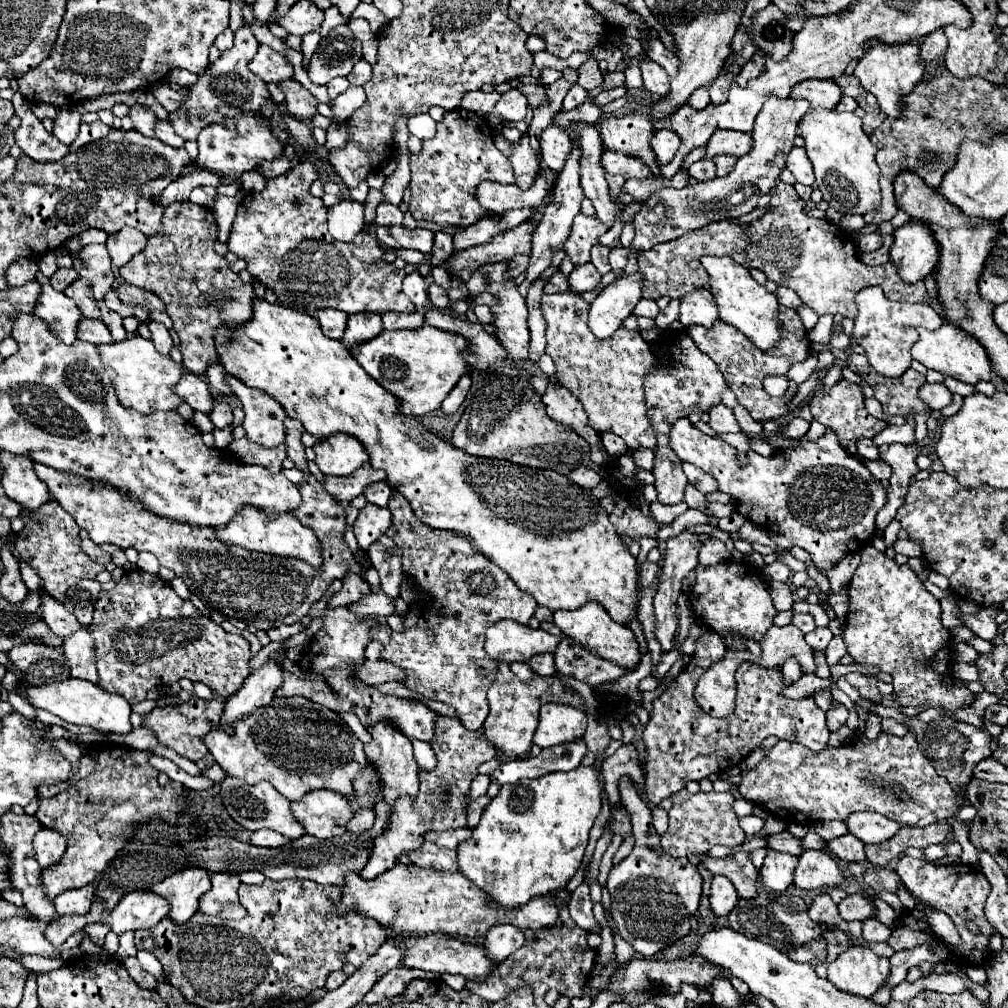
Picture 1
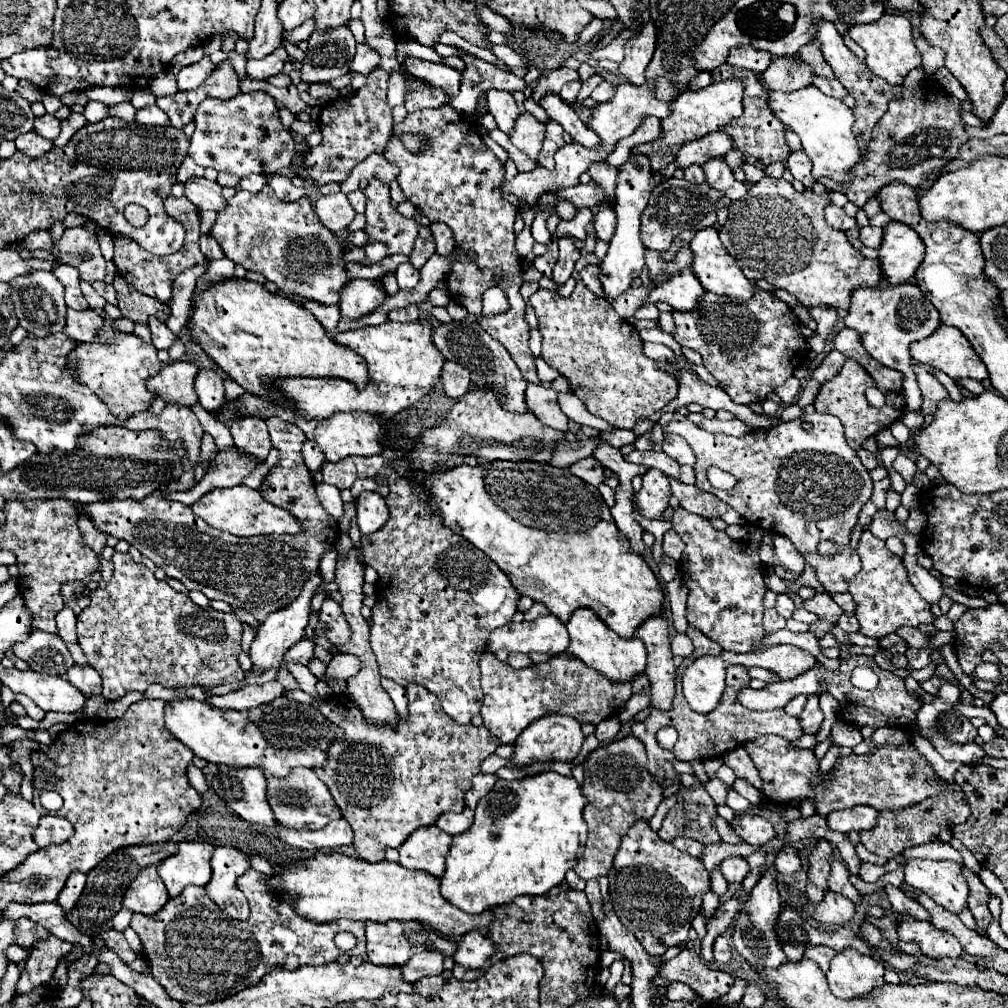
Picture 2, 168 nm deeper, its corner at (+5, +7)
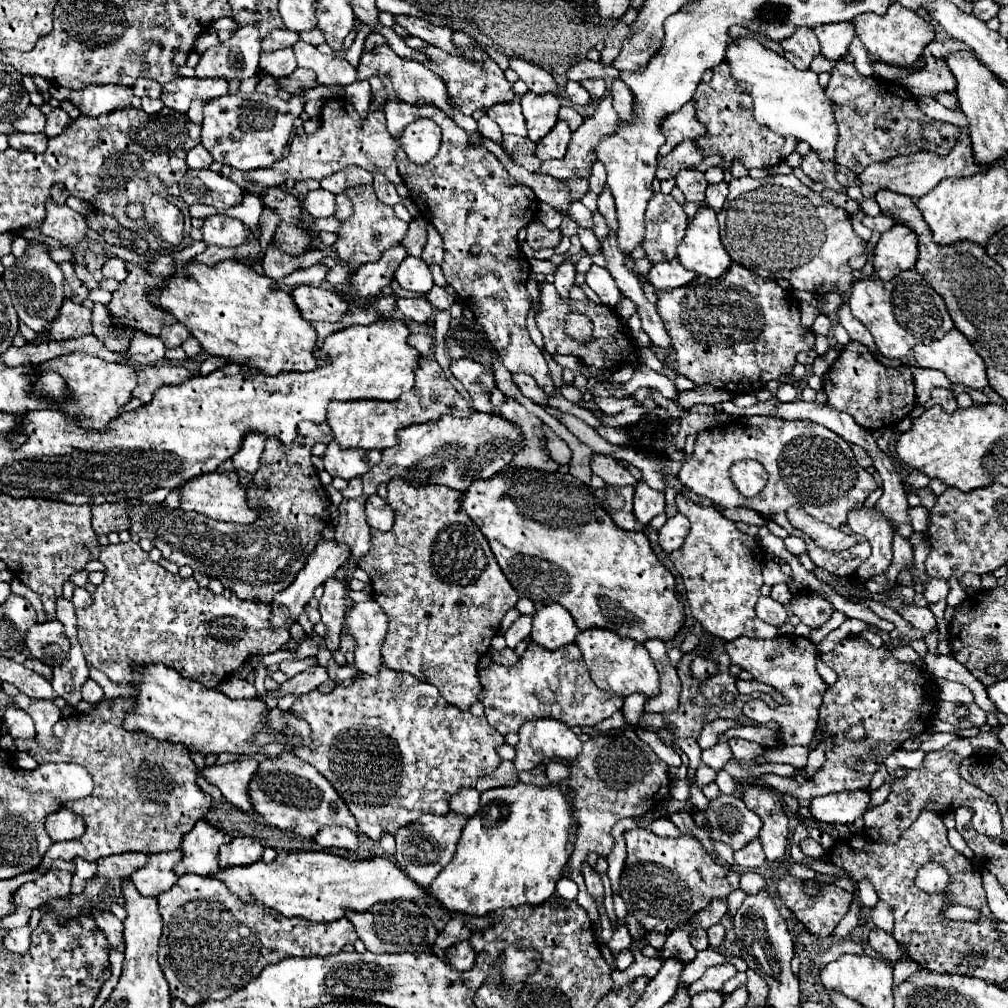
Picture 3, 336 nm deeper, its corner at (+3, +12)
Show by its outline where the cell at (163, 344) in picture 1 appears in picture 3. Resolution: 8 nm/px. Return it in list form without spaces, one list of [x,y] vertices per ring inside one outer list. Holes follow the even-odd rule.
[[[174,322],[172,326],[164,326],[162,334],[160,334],[160,340],[164,342],[166,348],[178,348],[188,338],[190,338],[190,330],[186,326],[182,326],[180,322]]]

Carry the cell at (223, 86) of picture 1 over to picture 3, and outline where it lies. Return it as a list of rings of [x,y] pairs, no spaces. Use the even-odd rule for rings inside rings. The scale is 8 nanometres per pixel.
[[[176,78],[162,86],[162,102],[164,106],[186,114],[192,100],[212,100],[224,96],[228,92],[228,84],[224,78]]]

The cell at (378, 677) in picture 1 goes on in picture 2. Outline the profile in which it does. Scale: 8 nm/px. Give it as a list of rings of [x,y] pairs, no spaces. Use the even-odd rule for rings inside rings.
[[[334,655],[326,667],[326,675],[332,679],[350,679],[360,671],[360,659],[356,655]]]

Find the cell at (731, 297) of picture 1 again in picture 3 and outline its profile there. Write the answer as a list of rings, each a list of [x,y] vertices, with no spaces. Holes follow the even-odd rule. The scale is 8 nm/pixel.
[[[700,208],[694,218],[690,218],[686,234],[682,244],[676,250],[676,258],[680,264],[688,270],[694,270],[696,274],[704,274],[708,278],[720,278],[732,264],[728,252],[724,250],[718,234],[718,222],[716,222],[716,212],[712,208]]]

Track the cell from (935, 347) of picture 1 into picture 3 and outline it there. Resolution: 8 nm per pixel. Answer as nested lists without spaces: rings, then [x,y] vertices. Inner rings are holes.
[[[952,330],[942,340],[928,346],[918,344],[912,350],[916,366],[940,370],[952,384],[964,384],[972,390],[984,390],[988,384],[982,358],[970,346],[968,338],[958,330]]]

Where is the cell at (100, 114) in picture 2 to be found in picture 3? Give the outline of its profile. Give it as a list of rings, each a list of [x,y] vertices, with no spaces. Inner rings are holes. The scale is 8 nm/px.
[[[50,86],[50,96],[56,100],[70,100],[84,116],[102,116],[114,110],[130,106],[132,88],[124,86],[86,86],[82,90],[68,90],[60,86]]]

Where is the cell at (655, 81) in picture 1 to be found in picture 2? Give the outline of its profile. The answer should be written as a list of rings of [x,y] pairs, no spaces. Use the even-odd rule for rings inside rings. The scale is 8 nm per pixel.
[[[652,23],[642,25],[640,35],[626,41],[626,57],[620,63],[620,75],[624,75],[634,85],[646,83],[646,69],[654,55],[654,43],[656,27]]]

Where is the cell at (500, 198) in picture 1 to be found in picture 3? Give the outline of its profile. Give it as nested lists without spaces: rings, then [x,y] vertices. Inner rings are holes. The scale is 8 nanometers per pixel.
[[[610,96],[602,98],[598,104],[598,110],[592,118],[586,118],[584,124],[572,132],[572,142],[568,146],[568,152],[560,160],[546,160],[542,162],[540,170],[542,174],[550,174],[556,180],[570,180],[570,178],[590,178],[594,158],[594,146],[604,138],[606,134],[614,132],[618,128],[618,114],[614,114]]]

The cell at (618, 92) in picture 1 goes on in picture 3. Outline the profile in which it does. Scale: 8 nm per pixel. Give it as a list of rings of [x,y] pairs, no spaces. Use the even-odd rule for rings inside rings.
[[[584,80],[584,82],[580,82],[594,98],[604,98],[606,96],[606,92],[608,92],[608,86],[606,86],[606,82],[604,80]]]

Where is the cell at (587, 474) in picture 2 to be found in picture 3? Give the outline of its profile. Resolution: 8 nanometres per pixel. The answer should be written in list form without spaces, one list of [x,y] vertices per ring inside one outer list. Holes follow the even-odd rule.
[[[594,454],[592,472],[602,476],[602,480],[608,484],[616,484],[616,486],[636,486],[638,484],[638,480],[610,456]]]

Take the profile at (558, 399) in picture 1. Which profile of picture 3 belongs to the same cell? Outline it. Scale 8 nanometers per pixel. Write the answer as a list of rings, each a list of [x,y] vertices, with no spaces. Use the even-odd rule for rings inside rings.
[[[610,486],[606,490],[606,502],[608,506],[602,506],[610,518],[614,520],[614,524],[622,530],[644,530],[642,526],[638,526],[638,522],[634,522],[634,514],[632,514],[632,496],[634,496],[634,488],[632,486]]]

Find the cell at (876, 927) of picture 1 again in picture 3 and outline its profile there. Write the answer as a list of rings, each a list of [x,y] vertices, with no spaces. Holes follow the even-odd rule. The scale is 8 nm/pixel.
[[[874,928],[870,932],[870,938],[868,938],[868,946],[880,954],[882,960],[894,964],[902,958],[902,952],[898,950],[898,944],[894,942],[894,938],[888,934],[888,932],[882,932],[878,928]]]

